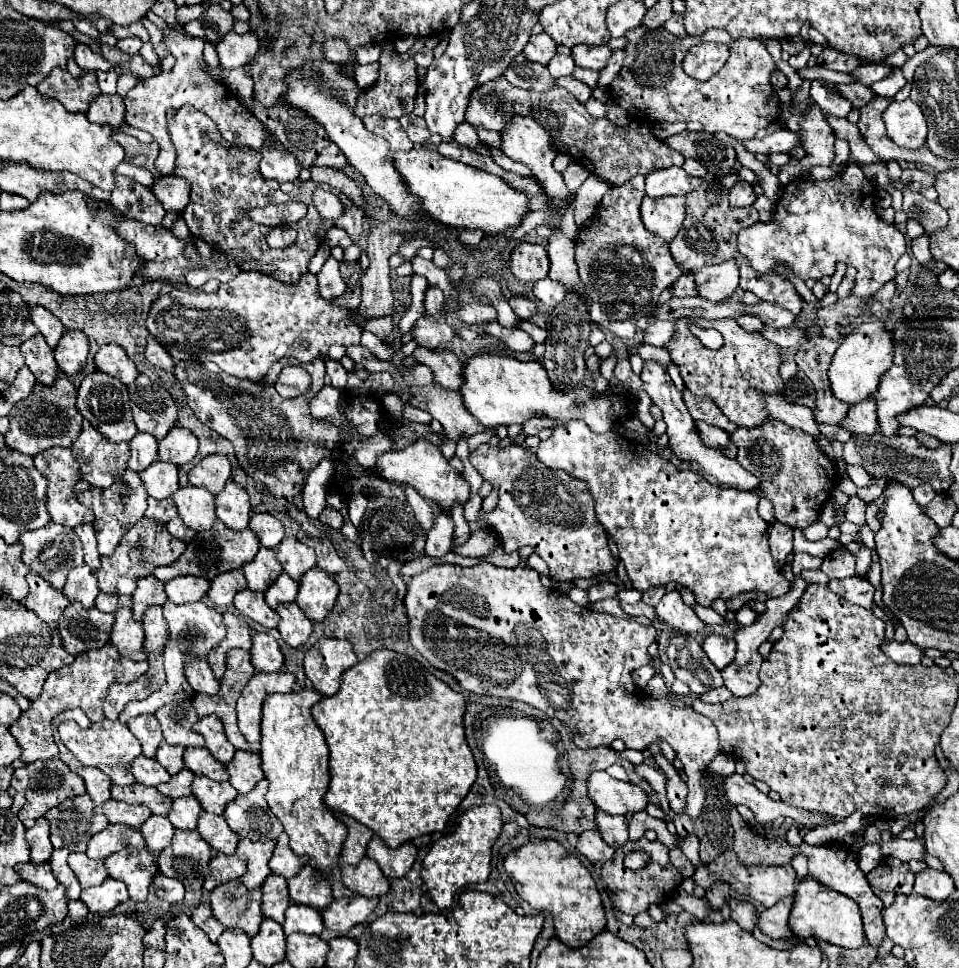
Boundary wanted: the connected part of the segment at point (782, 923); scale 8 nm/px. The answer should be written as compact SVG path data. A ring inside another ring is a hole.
M787 897L787 899L781 899L779 903L775 903L773 907L765 909L759 915L761 933L765 933L771 939L789 939L793 935L789 925L787 925L791 907L793 907L793 899Z

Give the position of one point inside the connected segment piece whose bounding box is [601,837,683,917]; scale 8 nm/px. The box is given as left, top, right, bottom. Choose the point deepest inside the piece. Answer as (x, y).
(633, 892)

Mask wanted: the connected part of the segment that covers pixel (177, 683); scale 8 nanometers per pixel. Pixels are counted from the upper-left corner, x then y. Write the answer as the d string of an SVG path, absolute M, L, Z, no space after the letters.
M167 601L163 605L163 615L167 619L169 625L169 633L171 639L165 647L165 671L167 671L167 683L155 691L153 695L149 695L143 701L131 701L119 715L121 723L127 723L129 719L141 715L141 713L155 713L159 707L163 707L165 703L173 703L173 701L185 701L193 697L193 689L189 687L187 679L185 679L185 655L187 653L195 653L197 657L207 657L211 649L215 649L219 645L219 641L225 637L225 627L223 627L223 615L205 605L203 601L197 603L185 603L185 605L175 605L171 601Z

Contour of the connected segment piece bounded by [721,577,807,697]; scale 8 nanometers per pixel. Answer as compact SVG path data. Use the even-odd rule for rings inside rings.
M795 577L795 585L793 585L791 591L787 591L787 593L781 595L781 597L769 599L769 601L765 603L765 605L767 605L767 611L761 613L759 619L757 619L753 625L743 627L743 629L739 629L739 631L735 633L737 657L735 657L735 661L733 661L731 665L727 665L727 667L721 671L721 675L723 675L723 679L725 679L725 687L727 687L735 697L753 695L753 693L759 689L759 675L757 675L757 673L759 673L759 667L761 667L761 663L763 663L763 657L759 655L757 647L759 647L763 641L769 639L771 631L773 631L777 625L781 625L781 623L785 621L785 617L789 615L789 611L791 611L791 609L795 607L795 603L801 599L805 587L807 587L805 579L803 579L803 577Z

